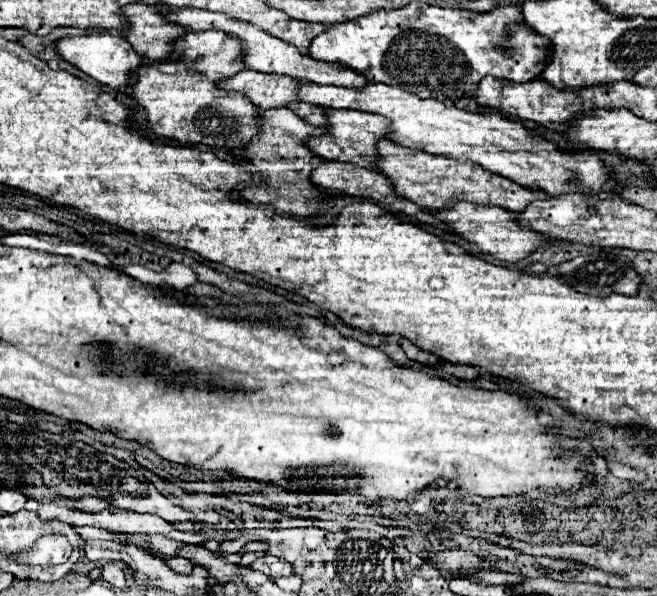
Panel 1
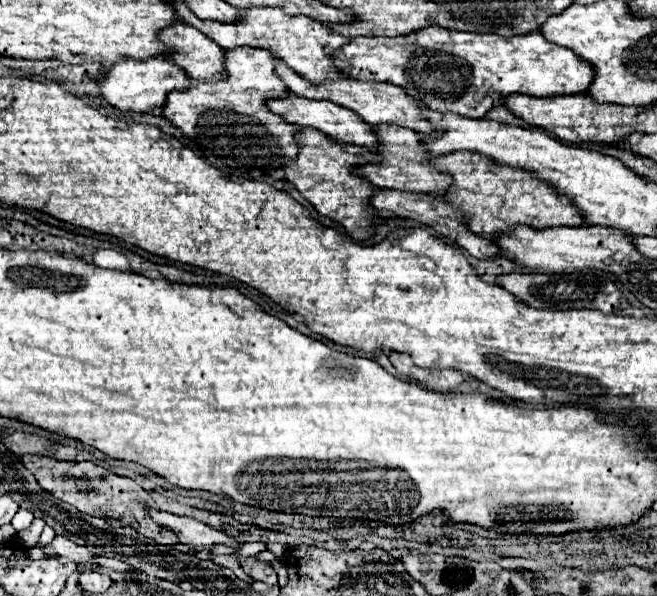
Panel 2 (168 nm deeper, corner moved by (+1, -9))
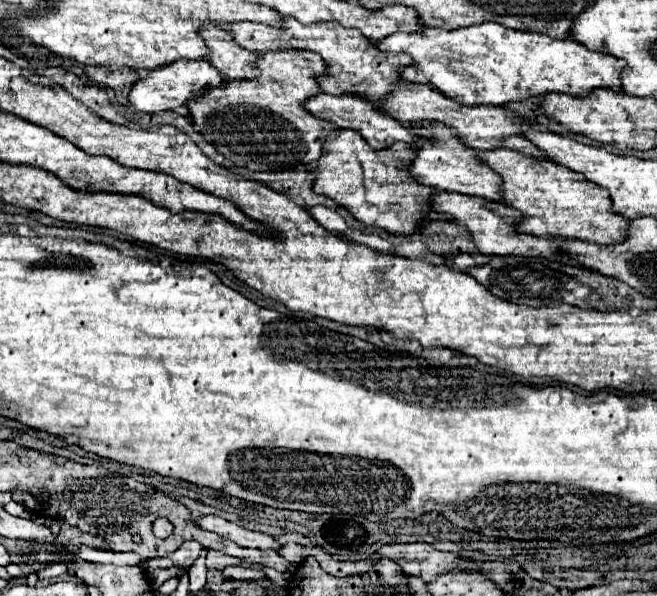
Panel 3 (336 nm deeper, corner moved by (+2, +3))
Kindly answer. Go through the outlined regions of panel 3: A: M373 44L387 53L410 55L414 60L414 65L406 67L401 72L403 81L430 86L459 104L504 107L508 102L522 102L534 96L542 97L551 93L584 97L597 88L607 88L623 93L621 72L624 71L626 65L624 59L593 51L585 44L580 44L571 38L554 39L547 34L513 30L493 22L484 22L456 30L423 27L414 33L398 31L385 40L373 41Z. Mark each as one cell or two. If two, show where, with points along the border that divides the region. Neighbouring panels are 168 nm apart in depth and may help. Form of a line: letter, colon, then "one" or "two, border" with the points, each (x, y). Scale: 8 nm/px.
A: one

